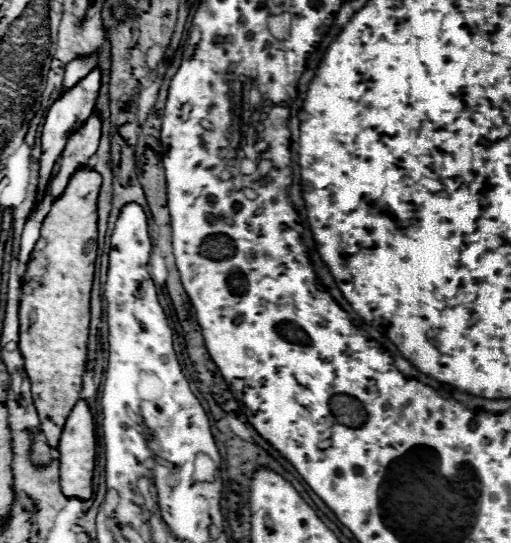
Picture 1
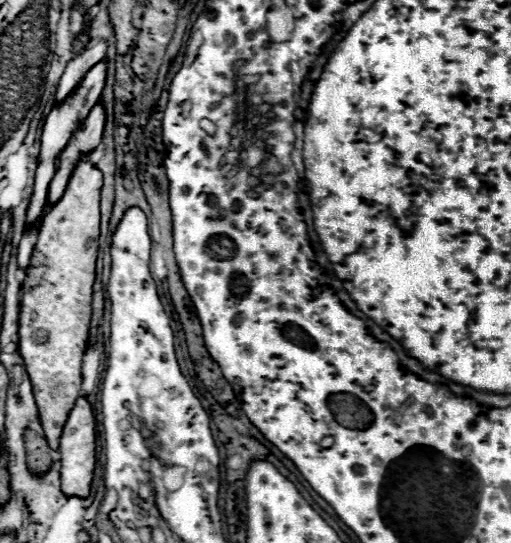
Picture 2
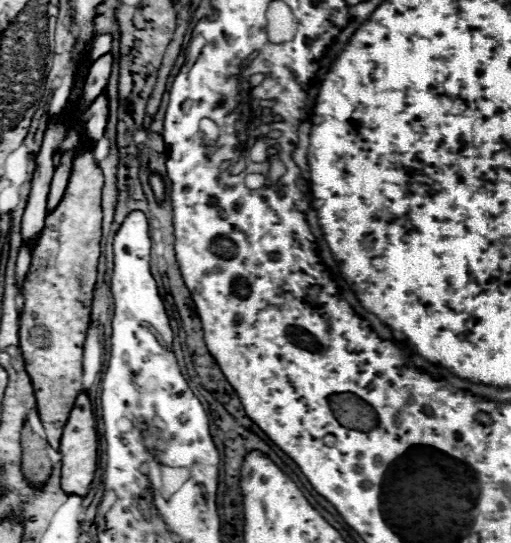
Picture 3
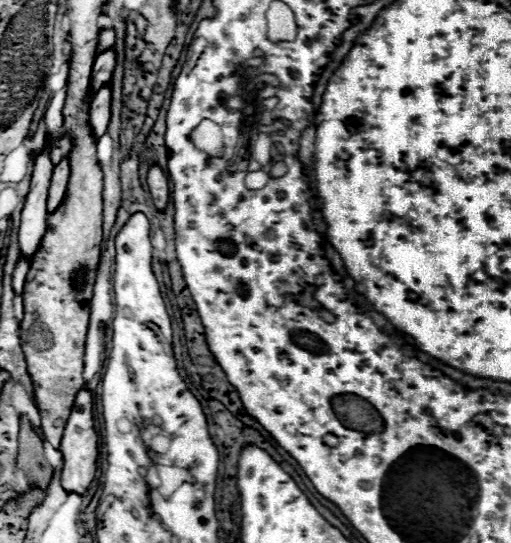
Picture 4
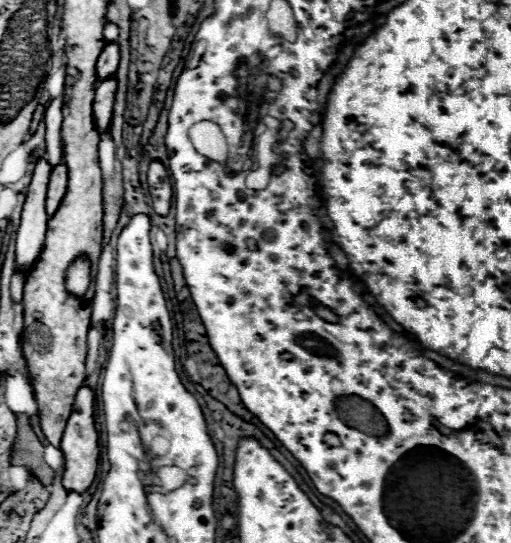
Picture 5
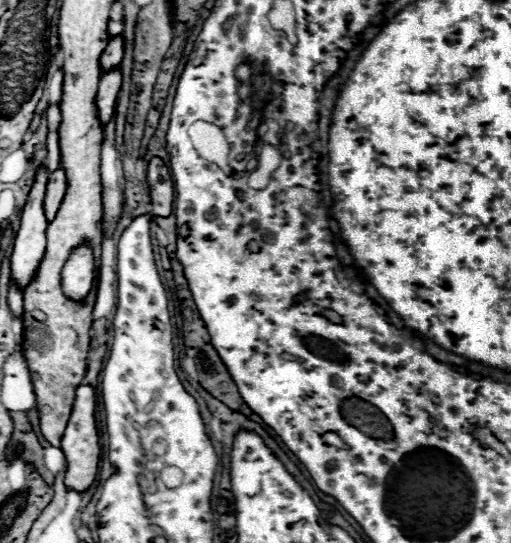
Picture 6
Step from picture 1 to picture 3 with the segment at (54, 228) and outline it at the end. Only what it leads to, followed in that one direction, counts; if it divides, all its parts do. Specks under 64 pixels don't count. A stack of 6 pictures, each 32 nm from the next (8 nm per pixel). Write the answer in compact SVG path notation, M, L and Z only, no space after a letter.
M92 148L80 150L72 166L64 200L60 200L60 204L52 212L48 212L44 220L44 232L40 232L38 236L38 242L32 252L32 264L22 284L24 308L20 314L20 350L24 356L26 372L34 386L36 408L46 432L46 440L54 450L58 450L60 446L68 414L74 408L76 396L82 392L82 354L90 324L92 290L96 282L96 266L102 236L102 184L102 170L96 166L92 158Z

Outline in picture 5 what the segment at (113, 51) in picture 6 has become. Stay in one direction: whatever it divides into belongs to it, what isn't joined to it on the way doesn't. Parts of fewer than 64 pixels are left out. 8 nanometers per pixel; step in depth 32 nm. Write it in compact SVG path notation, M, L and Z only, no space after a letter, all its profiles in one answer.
M108 44L102 54L98 56L96 62L96 84L100 84L100 80L106 80L108 76L112 76L118 68L118 60L120 60L120 52L118 52L118 44Z

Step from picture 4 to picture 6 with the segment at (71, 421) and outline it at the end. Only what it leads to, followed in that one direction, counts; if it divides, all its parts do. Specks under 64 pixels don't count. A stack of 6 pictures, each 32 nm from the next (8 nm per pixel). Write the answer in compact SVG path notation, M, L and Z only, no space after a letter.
M78 386L72 414L68 420L68 426L62 436L62 452L66 456L66 474L64 474L64 486L68 490L84 492L90 488L90 484L96 478L98 472L98 458L100 458L100 444L98 444L98 430L94 420L94 406L96 406L96 394L92 386Z

